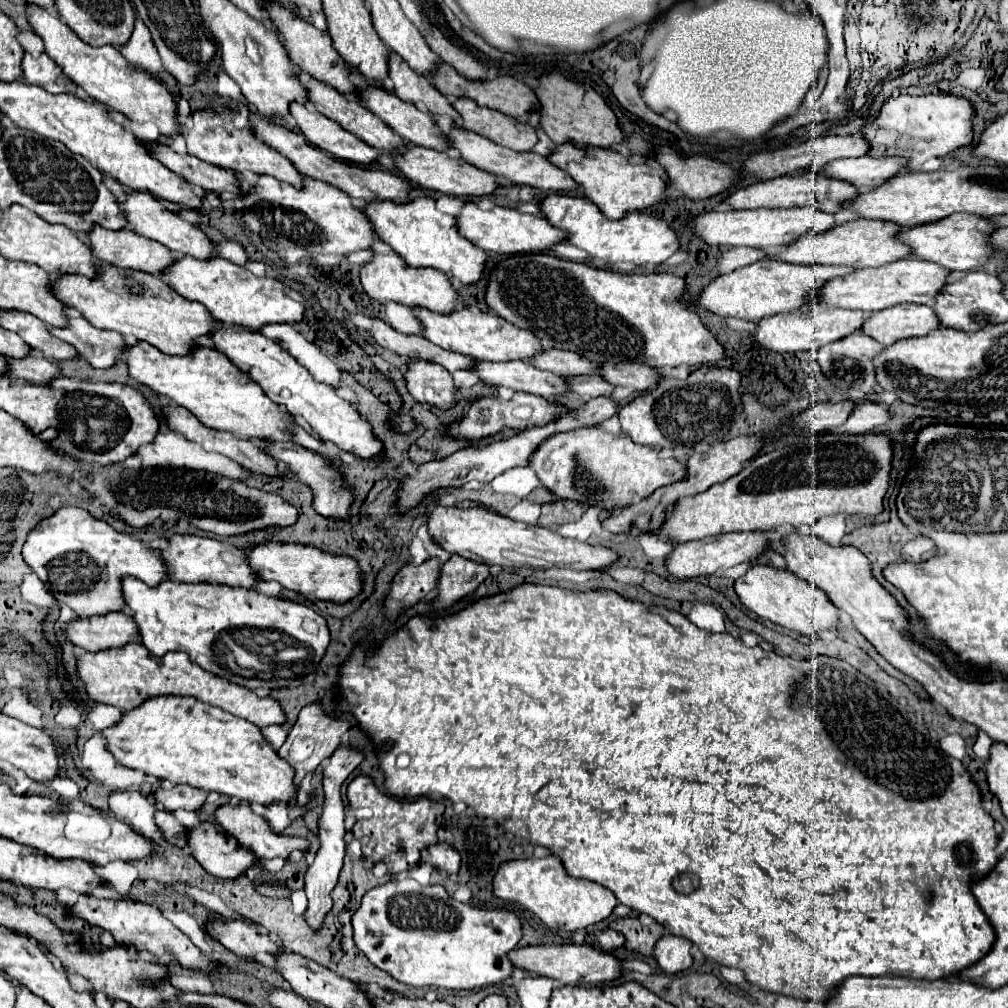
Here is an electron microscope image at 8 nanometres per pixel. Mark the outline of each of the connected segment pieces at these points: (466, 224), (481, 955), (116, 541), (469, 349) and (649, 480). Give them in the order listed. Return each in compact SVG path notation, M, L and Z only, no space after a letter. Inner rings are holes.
M468 202L462 208L462 214L458 218L458 228L460 232L470 238L470 242L478 244L486 252L496 252L496 254L538 254L538 252L548 252L552 246L566 242L568 232L560 230L552 224L548 224L546 218L536 218L530 214L522 214L512 208L500 208L496 206L490 212L484 212L476 208L474 202Z
M390 880L366 892L354 914L352 926L354 942L376 968L388 972L398 982L418 988L440 986L448 990L478 990L482 986L500 984L512 976L514 964L508 952L514 950L522 938L522 924L514 912L462 904L450 898L444 886L420 886L414 880Z
M60 508L52 518L42 520L30 534L24 544L24 562L36 572L36 576L46 584L46 588L52 588L54 580L66 580L66 558L72 558L72 554L86 554L100 566L100 580L90 586L90 590L84 592L60 592L54 590L52 594L58 598L58 602L70 606L80 618L92 618L92 616L104 616L110 612L122 612L126 608L124 594L122 594L122 580L126 576L138 578L146 582L148 586L158 586L160 582L168 580L168 568L160 554L156 554L152 548L148 548L142 540L132 538L128 534L116 532L108 522L96 520L82 508Z
M414 308L420 322L424 324L424 338L434 342L436 346L452 352L462 352L474 356L476 360L490 360L490 362L508 362L508 360L530 360L540 354L544 348L540 340L530 332L516 328L514 324L498 318L490 312L470 312L468 308L456 310L450 316L438 316L436 312L426 312L422 308Z
M580 428L574 432L562 432L550 436L530 460L530 468L538 474L538 480L560 500L572 500L576 504L606 504L604 510L626 508L634 496L648 498L654 490L680 482L686 478L686 464L676 458L660 458L658 448L632 442L630 436L612 434L598 428ZM552 466L552 468L546 468ZM590 488L596 492L590 494Z

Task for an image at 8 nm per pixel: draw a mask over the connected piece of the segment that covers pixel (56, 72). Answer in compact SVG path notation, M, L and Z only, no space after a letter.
M26 52L22 60L22 70L24 70L24 80L28 84L40 86L46 92L52 92L52 94L74 94L76 92L76 84L62 72L62 68L48 54L34 58L32 54Z

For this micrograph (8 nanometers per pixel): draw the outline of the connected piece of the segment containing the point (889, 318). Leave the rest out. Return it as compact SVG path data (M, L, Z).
M900 304L886 312L872 312L862 332L882 342L884 346L890 346L904 338L926 336L936 328L940 328L940 320L934 308L918 304Z

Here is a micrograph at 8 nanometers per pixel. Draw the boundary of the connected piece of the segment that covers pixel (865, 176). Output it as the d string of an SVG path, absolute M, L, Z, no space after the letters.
M860 156L860 158L846 158L846 160L834 160L834 164L828 164L822 174L838 180L848 180L858 186L860 192L868 192L886 180L894 178L902 170L908 168L906 158L888 156L888 158L872 158L872 156Z

